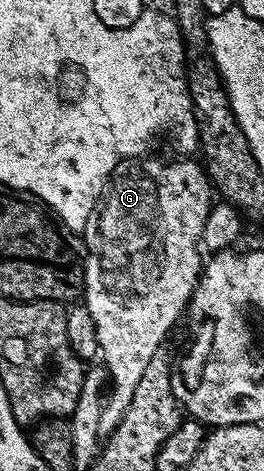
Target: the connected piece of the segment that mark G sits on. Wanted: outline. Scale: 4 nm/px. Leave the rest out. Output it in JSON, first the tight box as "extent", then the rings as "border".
{"extent":[82,157,214,437],"border":[[[176,157],[180,159],[174,160],[173,163],[167,163],[164,159],[148,158],[123,159],[113,169],[82,232],[82,250],[84,252],[84,293],[82,303],[83,306],[87,307],[90,317],[94,321],[99,358],[104,358],[104,363],[108,366],[108,385],[106,384],[106,394],[103,396],[98,426],[98,433],[101,437],[107,437],[114,433],[114,429],[118,425],[118,421],[122,421],[126,409],[130,409],[130,400],[134,398],[134,389],[138,385],[138,380],[142,378],[142,373],[146,373],[146,365],[150,365],[150,361],[154,356],[161,354],[163,347],[160,346],[163,345],[164,338],[168,335],[168,330],[179,319],[182,319],[182,312],[187,308],[188,301],[192,297],[192,290],[196,287],[197,279],[200,278],[202,270],[202,258],[200,259],[200,255],[202,256],[202,248],[200,246],[202,225],[206,225],[208,210],[211,209],[214,202],[214,188],[209,180],[208,173],[197,160],[195,163],[192,157]]]}

